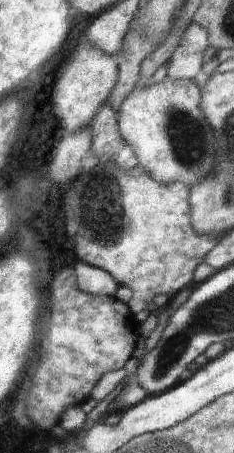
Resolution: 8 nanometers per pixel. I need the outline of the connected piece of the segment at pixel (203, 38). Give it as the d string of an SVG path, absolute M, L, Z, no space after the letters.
M192 21L185 29L178 46L168 61L167 77L170 79L195 79L201 77L204 51L210 45L209 31L201 22Z

